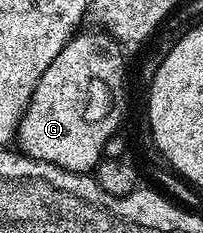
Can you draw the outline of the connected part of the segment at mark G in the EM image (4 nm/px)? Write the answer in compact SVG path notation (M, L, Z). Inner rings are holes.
M100 30L74 35L55 62L43 70L43 78L31 94L31 102L17 127L16 147L33 160L42 160L68 172L92 173L101 163L107 140L121 128L121 107L125 104L125 56L122 45Z

